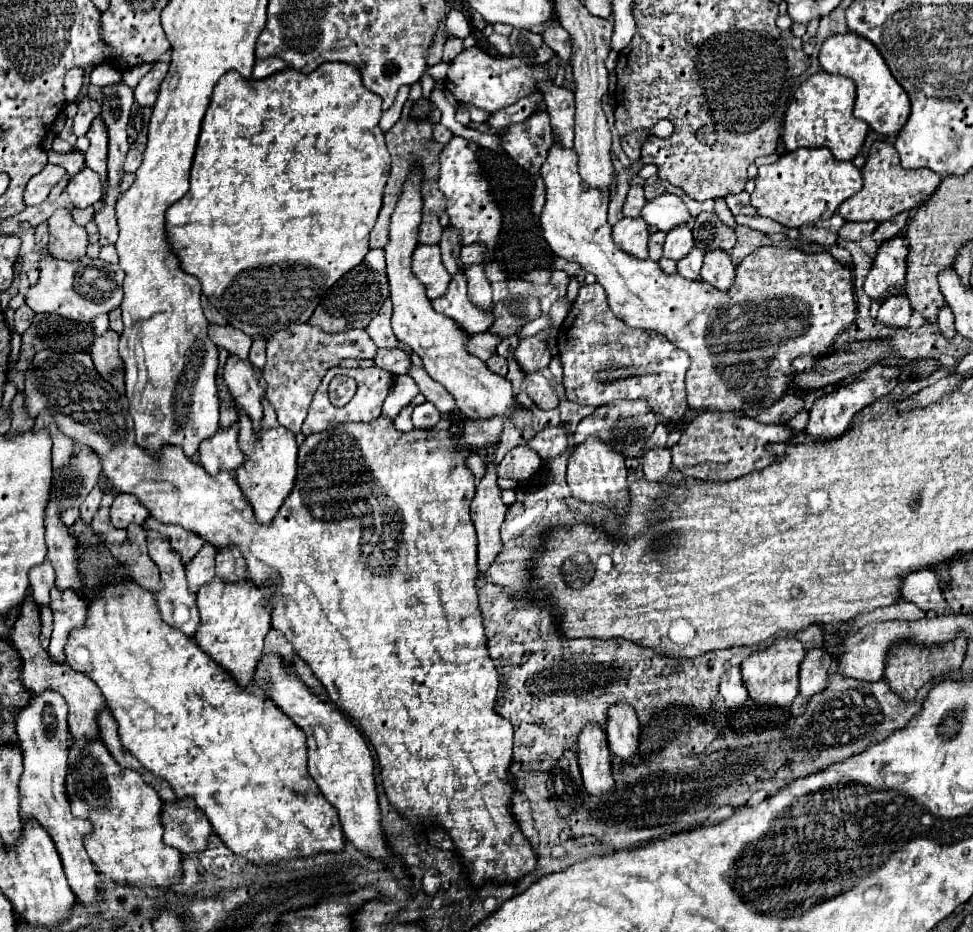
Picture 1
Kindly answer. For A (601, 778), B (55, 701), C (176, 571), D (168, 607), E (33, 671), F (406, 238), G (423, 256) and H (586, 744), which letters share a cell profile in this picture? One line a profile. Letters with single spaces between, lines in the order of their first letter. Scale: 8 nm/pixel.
A H
B
C D
E
F
G

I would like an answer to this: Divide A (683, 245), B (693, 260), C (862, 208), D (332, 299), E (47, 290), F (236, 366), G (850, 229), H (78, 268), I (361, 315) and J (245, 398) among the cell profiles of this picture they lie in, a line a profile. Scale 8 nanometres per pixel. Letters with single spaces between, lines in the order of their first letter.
A
B
C
D I
E H
F J
G

